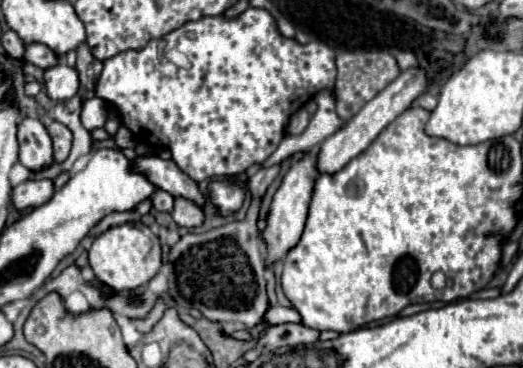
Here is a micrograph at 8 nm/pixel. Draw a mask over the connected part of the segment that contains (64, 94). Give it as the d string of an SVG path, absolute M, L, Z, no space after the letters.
M67 64L45 70L45 90L53 100L69 100L79 92L79 72Z

